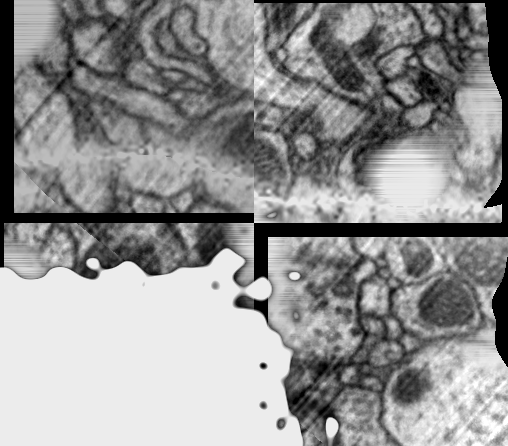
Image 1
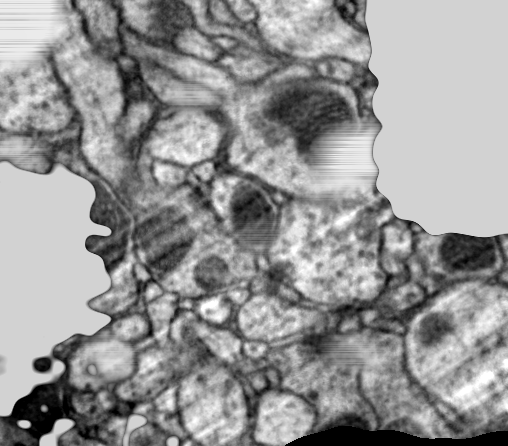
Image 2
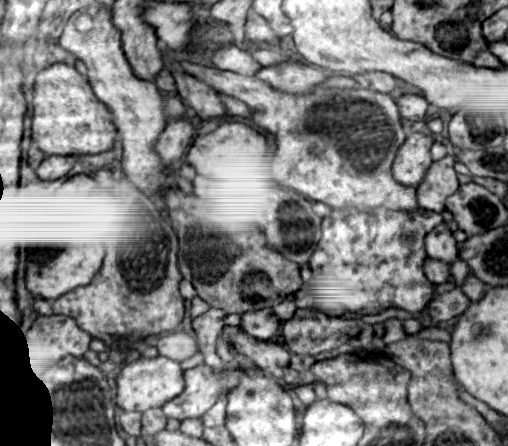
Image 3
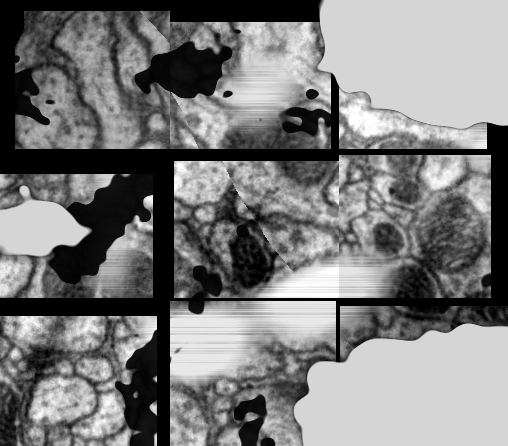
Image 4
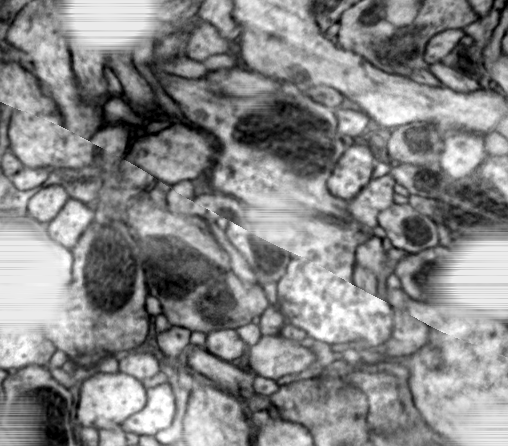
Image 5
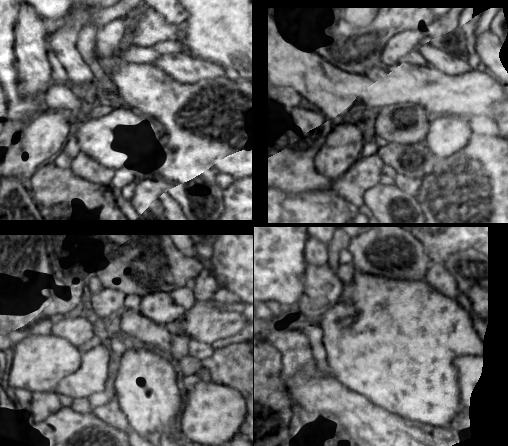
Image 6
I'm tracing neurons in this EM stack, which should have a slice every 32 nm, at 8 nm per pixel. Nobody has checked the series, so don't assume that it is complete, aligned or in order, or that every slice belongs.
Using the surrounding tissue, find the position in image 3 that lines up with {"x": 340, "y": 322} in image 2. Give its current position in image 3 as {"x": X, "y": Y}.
{"x": 387, "y": 333}

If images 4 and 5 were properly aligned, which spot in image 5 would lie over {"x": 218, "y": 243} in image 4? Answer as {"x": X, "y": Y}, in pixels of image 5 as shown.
{"x": 235, "y": 235}

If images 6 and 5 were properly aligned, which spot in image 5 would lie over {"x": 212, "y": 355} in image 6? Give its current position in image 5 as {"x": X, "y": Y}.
{"x": 278, "y": 390}

